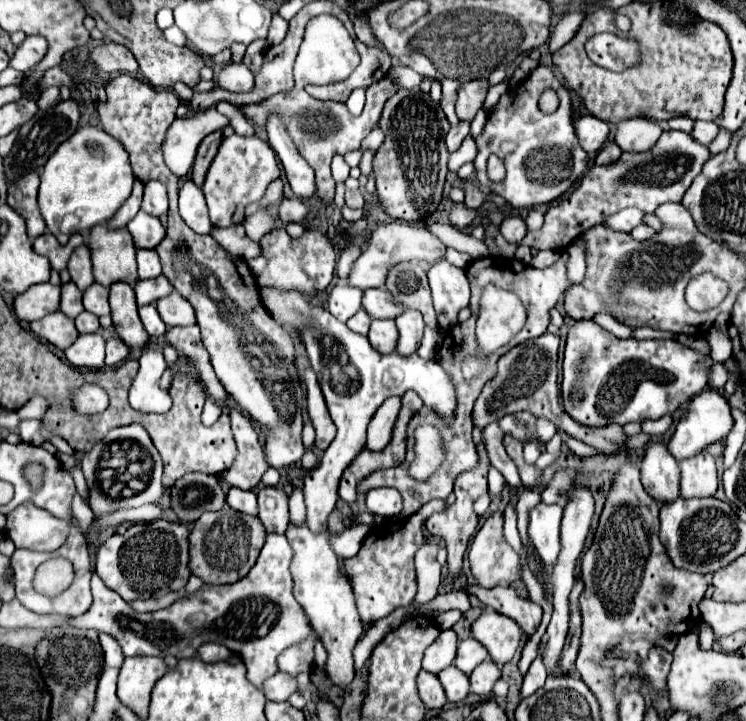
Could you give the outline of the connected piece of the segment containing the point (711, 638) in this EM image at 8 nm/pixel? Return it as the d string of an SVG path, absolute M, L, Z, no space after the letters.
M699 628L699 644L703 650L711 650L715 642L715 634L713 634L713 628Z

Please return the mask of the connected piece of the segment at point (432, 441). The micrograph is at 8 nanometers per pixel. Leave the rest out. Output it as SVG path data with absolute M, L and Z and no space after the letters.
M423 424L415 432L415 452L417 458L411 464L409 472L415 480L427 480L437 468L439 462L443 462L443 450L441 450L441 438L437 428L431 428L429 424Z

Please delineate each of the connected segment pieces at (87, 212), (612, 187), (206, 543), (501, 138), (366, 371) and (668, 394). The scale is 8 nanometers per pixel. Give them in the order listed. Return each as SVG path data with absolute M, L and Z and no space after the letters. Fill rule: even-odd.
M83 126L47 160L37 194L39 210L49 232L65 245L72 234L107 222L131 194L133 182L135 176L123 144L103 128Z
M667 130L649 152L623 152L623 156L615 164L593 166L583 176L579 188L573 194L563 196L549 206L543 226L535 232L529 232L521 244L535 250L565 250L587 228L603 222L607 216L623 208L635 206L647 214L653 214L665 202L681 202L683 194L691 186L693 178L701 172L709 156L709 148L693 140L691 134Z
M225 504L219 512L207 512L195 522L189 534L189 568L207 584L233 584L253 568L265 536L267 532L257 516L237 512Z
M539 64L525 80L511 86L501 100L489 110L487 124L483 132L475 138L477 156L475 172L481 186L503 196L513 208L533 208L539 204L549 204L565 194L575 180L587 170L589 154L577 142L571 114L571 92L561 84L551 66ZM545 88L553 88L559 96L559 108L553 114L543 114L537 100ZM489 152L497 154L507 168L507 176L501 184L493 184L487 178L487 158Z
M263 286L261 294L265 296L265 306L271 316L279 324L293 326L293 336L299 336L301 344L307 350L309 362L319 378L325 402L329 406L329 414L337 426L337 436L331 446L323 452L315 470L309 470L305 476L305 504L307 504L307 528L315 534L327 532L329 514L335 510L335 502L339 500L337 488L345 468L363 452L365 448L365 430L375 414L375 410L389 396L403 396L403 392L413 390L421 396L425 406L433 408L433 412L443 420L443 424L451 424L457 410L457 396L451 376L435 362L423 362L417 354L399 356L399 352L379 354L367 340L353 330L349 330L343 322L329 314L323 306L307 302L307 298L297 290L277 290L271 286Z
M579 320L569 328L569 336L567 336L567 344L565 344L565 360L563 360L563 382L561 382L561 398L563 398L563 408L565 412L579 424L583 426L607 426L607 424L629 424L629 422L643 422L647 418L661 418L665 414L673 414L685 400L693 398L695 394L703 392L709 386L709 358L703 356L701 352L679 344L677 340L621 340L615 338L611 332L603 330L599 324L595 324L593 320Z

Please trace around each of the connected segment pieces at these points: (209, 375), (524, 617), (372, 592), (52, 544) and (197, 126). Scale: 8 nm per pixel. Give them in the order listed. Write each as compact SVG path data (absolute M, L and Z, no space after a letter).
M193 324L193 326L177 326L177 328L171 328L167 334L165 334L165 340L167 344L171 344L175 350L179 350L191 366L195 366L199 378L203 380L205 388L207 388L207 394L219 402L221 406L229 406L233 404L231 402L231 396L227 394L227 390L223 388L223 384L219 382L219 378L215 376L213 372L213 366L209 362L209 354L201 342L201 334L199 334L199 326Z
M479 584L465 586L471 594L475 594L485 606L499 610L501 614L513 618L527 636L533 636L537 626L541 624L543 610L531 600L519 598L511 586L495 586L495 588L481 588Z
M431 500L427 502L419 512L411 514L403 522L389 520L383 522L367 534L361 550L357 556L343 560L345 574L351 578L353 592L357 598L357 608L361 614L361 620L365 626L371 626L373 622L389 616L395 608L411 604L411 600L417 594L417 576L413 566L413 556L417 548L423 544L423 522L433 514L445 508L443 500Z
M25 502L7 516L5 536L13 540L15 548L55 552L67 540L67 522Z
M215 108L201 110L191 118L175 118L163 142L163 156L169 170L179 178L185 178L193 166L193 158L201 140L225 126L229 126L229 118L219 114Z

